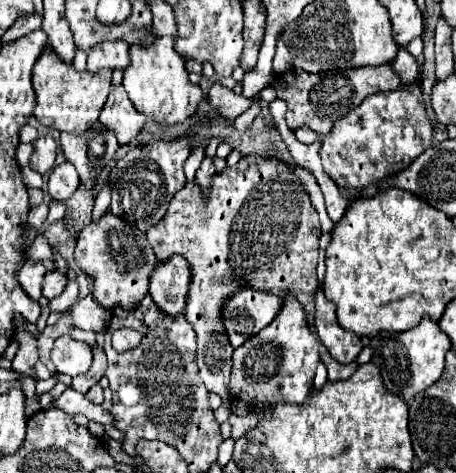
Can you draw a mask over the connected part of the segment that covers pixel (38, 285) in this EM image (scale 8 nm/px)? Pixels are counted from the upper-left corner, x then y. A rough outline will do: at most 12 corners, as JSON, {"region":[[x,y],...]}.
{"region":[[28,260],[18,282],[34,300],[42,296],[46,266]]}

